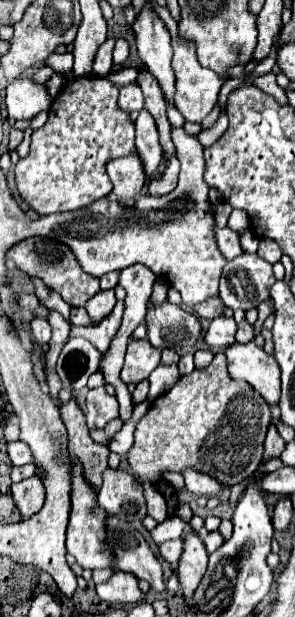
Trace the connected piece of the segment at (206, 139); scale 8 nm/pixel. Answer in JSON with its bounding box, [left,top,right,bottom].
[198,115,228,149]

